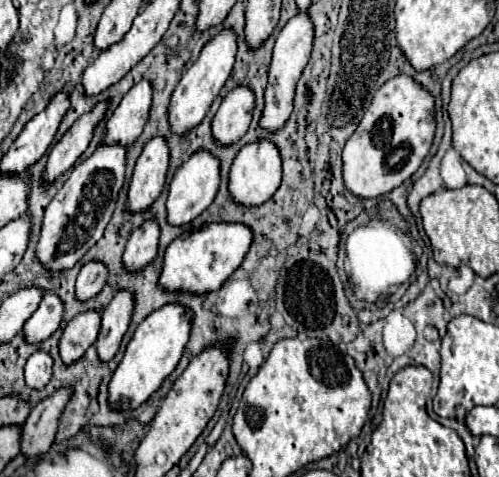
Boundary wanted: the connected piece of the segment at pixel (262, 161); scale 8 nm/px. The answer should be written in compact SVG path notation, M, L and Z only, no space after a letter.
M267 139L247 143L233 161L229 173L229 193L231 199L241 205L261 205L275 195L277 187L281 185L281 179L283 179L283 171L281 171L281 155L277 145L273 145Z

